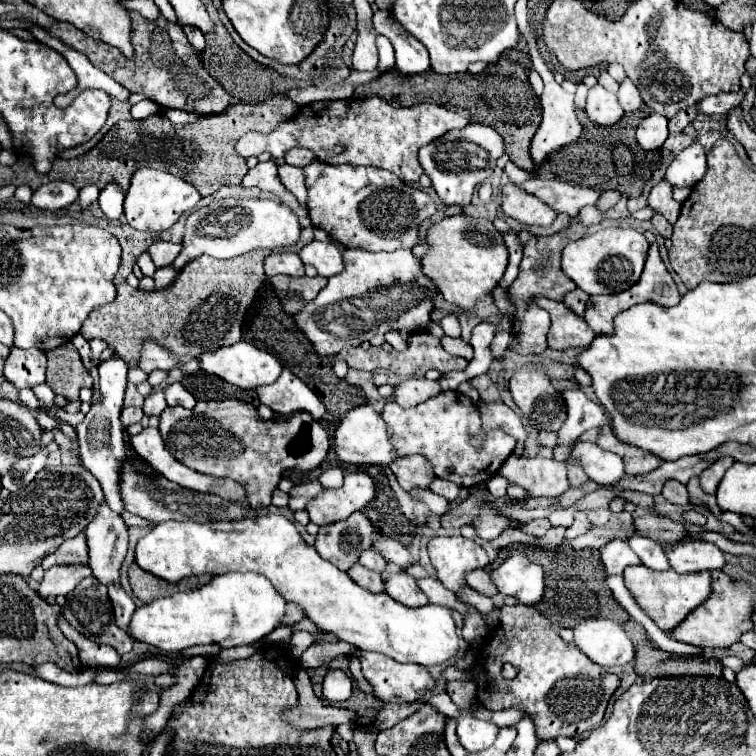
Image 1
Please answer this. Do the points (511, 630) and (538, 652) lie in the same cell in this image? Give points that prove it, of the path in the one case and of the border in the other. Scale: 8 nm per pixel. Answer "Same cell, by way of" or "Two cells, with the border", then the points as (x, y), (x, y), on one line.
Same cell, by way of (529, 637)

